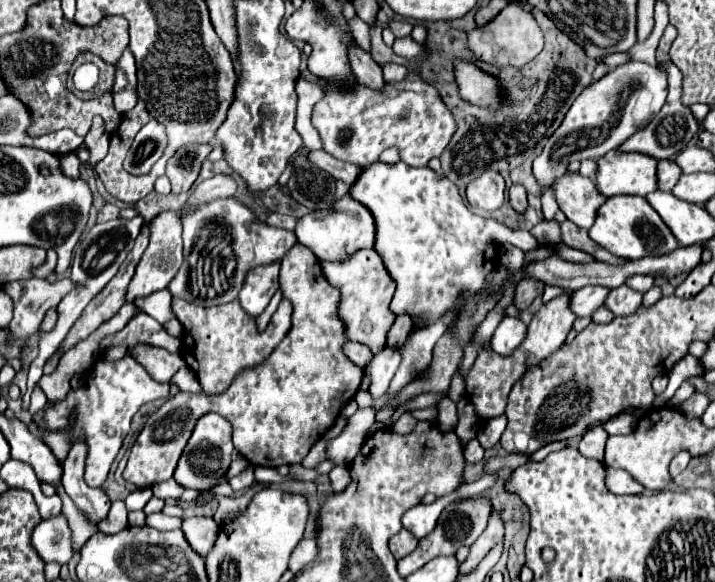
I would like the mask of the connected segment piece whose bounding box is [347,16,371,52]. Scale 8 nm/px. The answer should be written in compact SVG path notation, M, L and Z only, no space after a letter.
M355 16L347 22L356 43L358 43L362 49L369 52L371 48L369 26L358 16Z

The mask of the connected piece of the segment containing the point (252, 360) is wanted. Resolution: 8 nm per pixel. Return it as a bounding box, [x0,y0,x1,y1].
[172,299,292,395]

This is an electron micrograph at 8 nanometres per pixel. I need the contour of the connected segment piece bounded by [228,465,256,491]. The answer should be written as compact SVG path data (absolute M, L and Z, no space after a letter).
M248 465L248 469L244 469L244 471L238 473L236 477L232 477L228 483L230 483L230 487L232 487L234 491L244 491L244 489L252 487L254 481L256 481L256 477L254 477L254 465Z

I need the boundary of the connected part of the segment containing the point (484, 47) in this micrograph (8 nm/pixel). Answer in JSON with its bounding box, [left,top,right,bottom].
[466,1,544,67]

